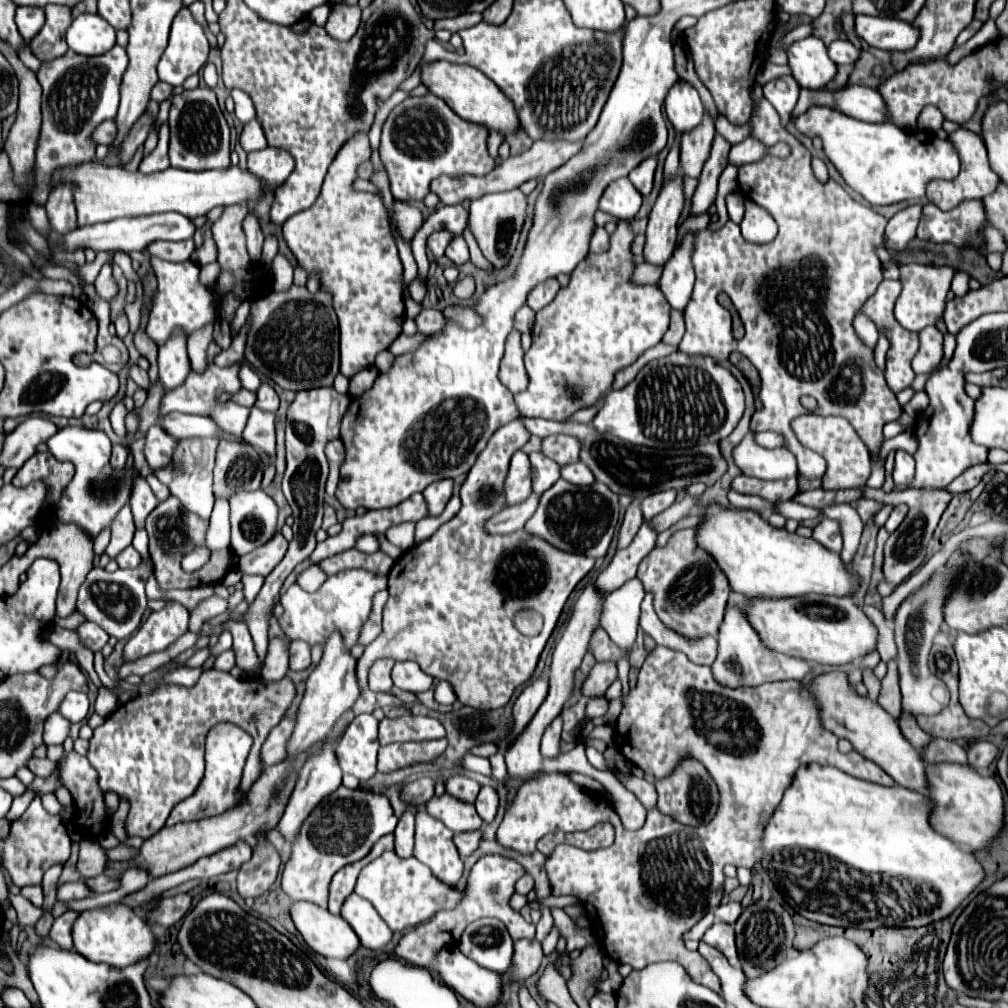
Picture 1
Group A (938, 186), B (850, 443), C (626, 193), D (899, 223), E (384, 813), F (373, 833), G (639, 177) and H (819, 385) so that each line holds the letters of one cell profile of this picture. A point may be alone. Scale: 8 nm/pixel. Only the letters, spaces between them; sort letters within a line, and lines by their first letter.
A
B
C
D
E F
G
H

